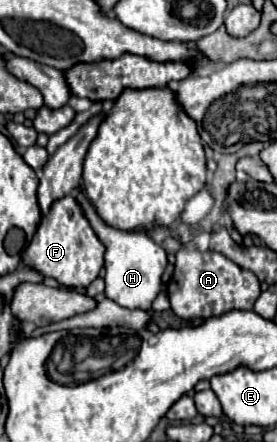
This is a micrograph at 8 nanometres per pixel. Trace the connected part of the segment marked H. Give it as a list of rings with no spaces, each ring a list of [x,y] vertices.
[[[77,191],[77,201],[81,203],[91,227],[95,229],[95,233],[99,235],[99,239],[107,247],[107,251],[105,251],[105,269],[107,269],[107,273],[105,273],[105,295],[109,299],[113,299],[115,303],[119,303],[121,307],[127,307],[127,309],[151,309],[153,299],[163,289],[161,275],[163,275],[165,265],[167,265],[167,253],[163,251],[163,247],[157,245],[155,241],[151,241],[141,231],[121,231],[121,229],[113,229],[113,227],[105,225],[95,215],[87,197],[79,191]]]

